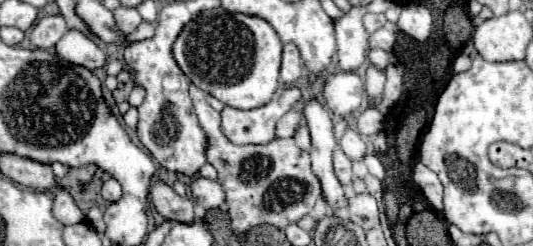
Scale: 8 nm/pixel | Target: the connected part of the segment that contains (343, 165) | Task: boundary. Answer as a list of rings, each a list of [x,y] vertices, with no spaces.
[[[337,149],[337,151],[335,151],[333,167],[335,167],[335,175],[337,175],[337,179],[341,181],[341,185],[343,185],[343,187],[351,187],[351,181],[353,181],[351,161],[349,161],[349,157],[347,157],[341,149]]]

